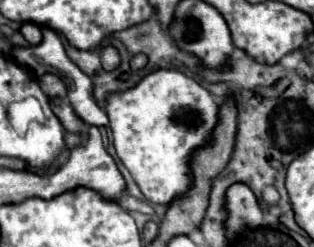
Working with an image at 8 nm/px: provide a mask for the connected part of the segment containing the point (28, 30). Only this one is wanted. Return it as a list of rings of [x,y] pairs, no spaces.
[[[22,24],[20,32],[22,32],[22,36],[24,36],[30,44],[38,44],[38,42],[42,40],[42,32],[40,32],[40,28],[38,28],[36,24]]]

